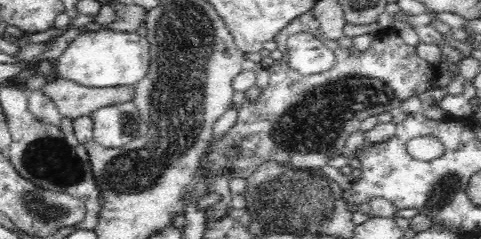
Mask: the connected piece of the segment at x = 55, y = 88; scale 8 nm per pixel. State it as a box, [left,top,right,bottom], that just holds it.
[41,77,135,121]

